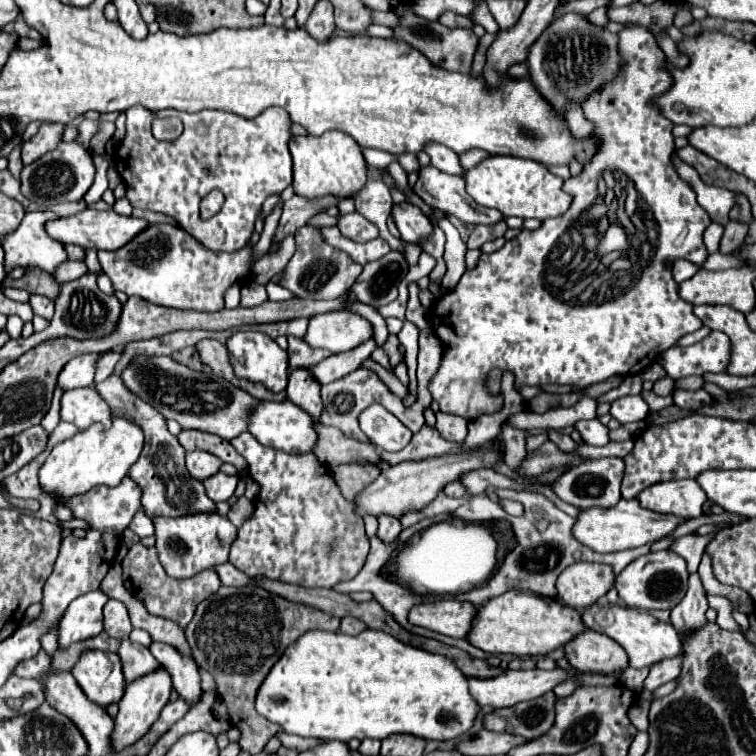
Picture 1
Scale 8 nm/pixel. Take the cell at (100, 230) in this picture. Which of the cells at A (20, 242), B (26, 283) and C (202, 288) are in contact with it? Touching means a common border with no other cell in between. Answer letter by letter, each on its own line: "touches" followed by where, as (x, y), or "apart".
A: touches (48, 234)
B: apart
C: touches (123, 244)

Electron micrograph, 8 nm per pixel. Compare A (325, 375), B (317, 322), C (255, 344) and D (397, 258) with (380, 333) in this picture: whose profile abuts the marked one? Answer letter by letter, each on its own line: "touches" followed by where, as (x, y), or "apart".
A: touches (375, 341)
B: touches (363, 318)
C: apart
D: touches (368, 304)

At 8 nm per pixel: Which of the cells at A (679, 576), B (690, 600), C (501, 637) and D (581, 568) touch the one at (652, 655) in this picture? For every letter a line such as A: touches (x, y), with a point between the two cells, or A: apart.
A: touches (635, 608)
B: touches (675, 628)
C: touches (582, 619)
D: touches (591, 604)

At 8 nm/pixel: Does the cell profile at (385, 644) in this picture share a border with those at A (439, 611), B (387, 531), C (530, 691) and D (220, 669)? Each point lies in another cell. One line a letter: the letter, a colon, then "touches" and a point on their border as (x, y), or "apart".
A: apart
B: apart
C: touches (470, 694)
D: touches (272, 667)

